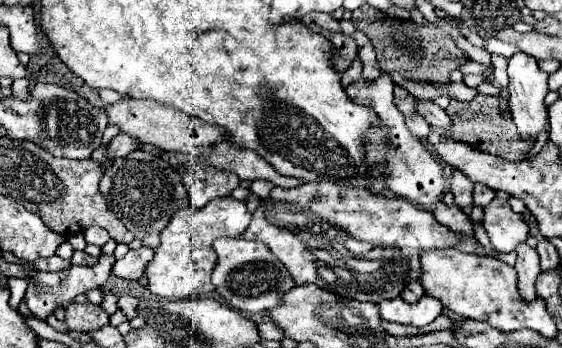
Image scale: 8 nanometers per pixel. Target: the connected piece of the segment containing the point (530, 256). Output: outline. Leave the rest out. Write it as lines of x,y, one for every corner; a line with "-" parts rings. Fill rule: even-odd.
521,243
515,251
517,251
517,263
515,263
517,291
523,301
531,301
535,297
535,281
541,275
539,255
527,243

